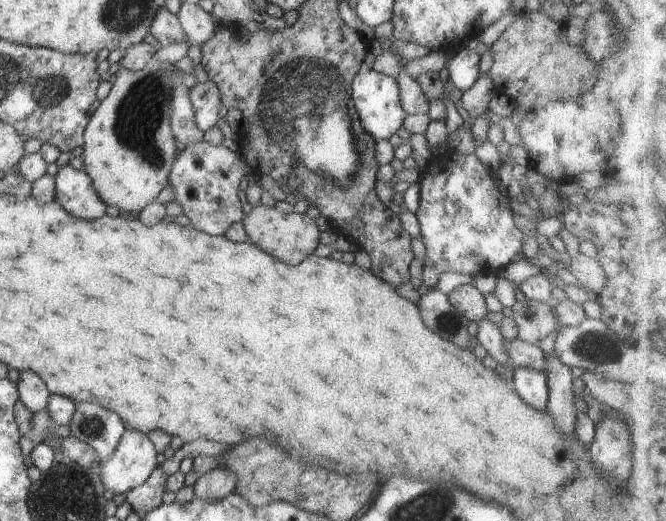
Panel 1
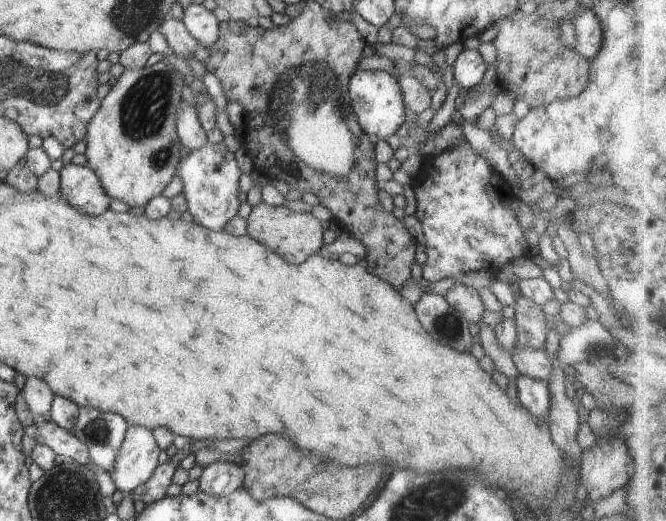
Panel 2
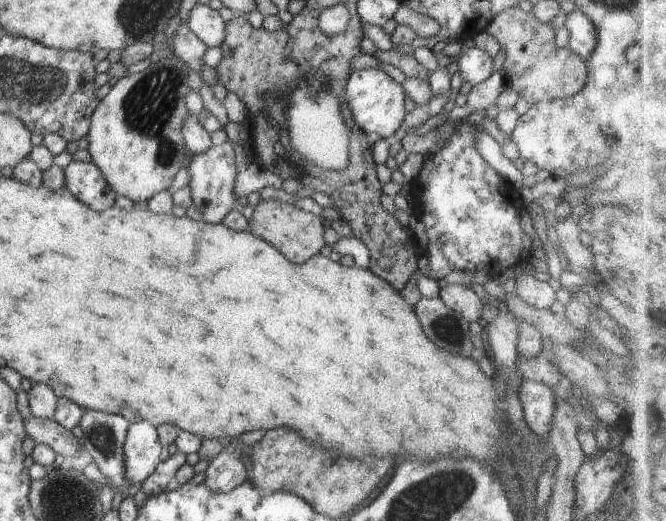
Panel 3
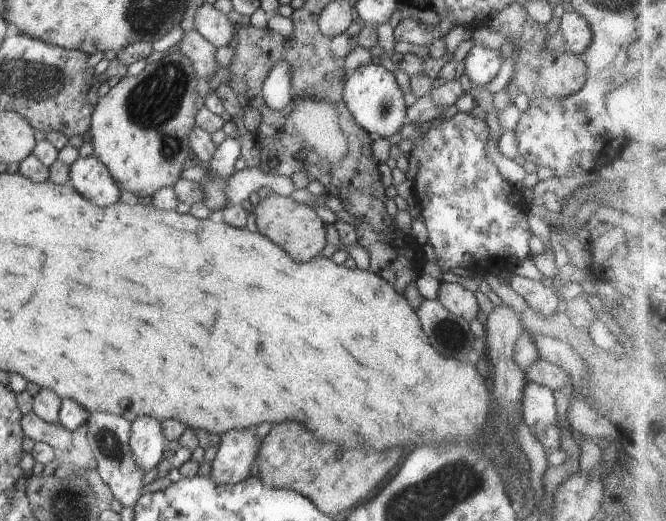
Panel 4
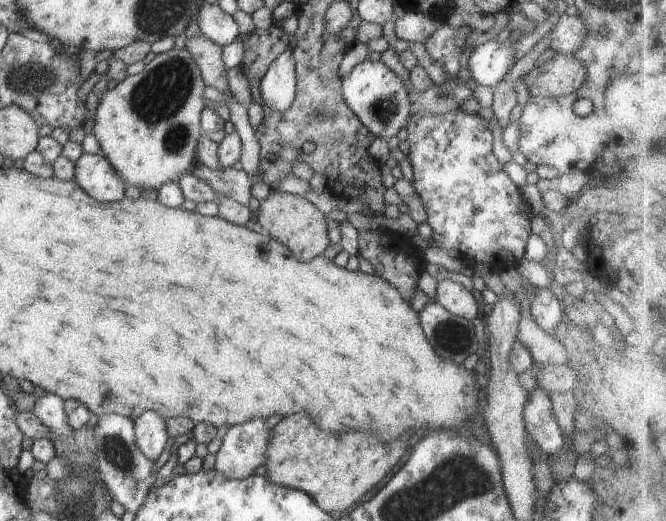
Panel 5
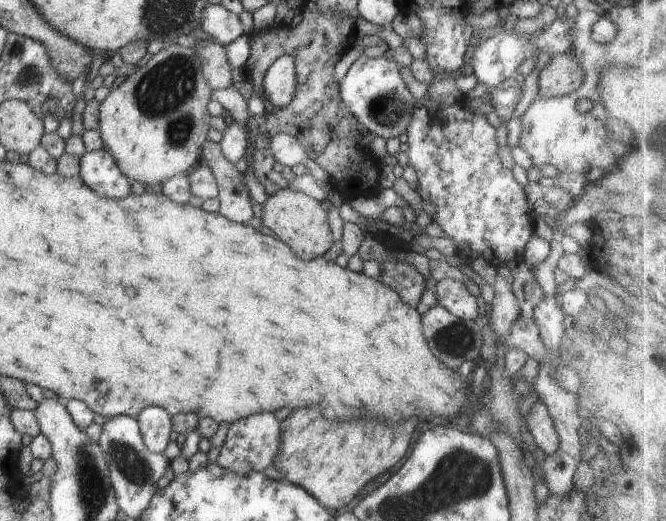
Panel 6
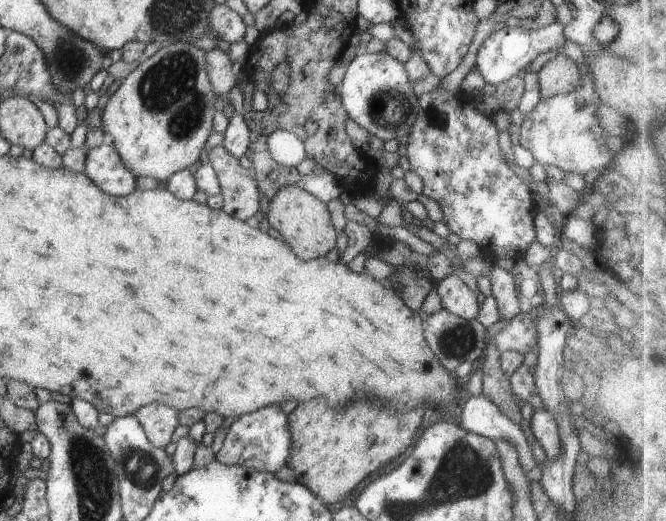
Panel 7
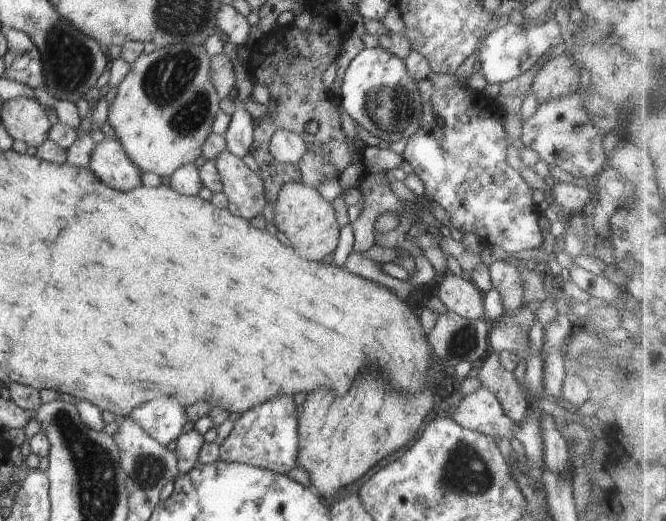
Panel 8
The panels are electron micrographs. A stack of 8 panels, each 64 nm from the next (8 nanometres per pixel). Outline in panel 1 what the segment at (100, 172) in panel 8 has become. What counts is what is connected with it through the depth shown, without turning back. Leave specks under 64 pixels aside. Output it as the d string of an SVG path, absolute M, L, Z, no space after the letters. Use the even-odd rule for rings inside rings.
M67 166L55 175L55 201L77 219L93 221L106 215L107 204L98 196L84 170Z

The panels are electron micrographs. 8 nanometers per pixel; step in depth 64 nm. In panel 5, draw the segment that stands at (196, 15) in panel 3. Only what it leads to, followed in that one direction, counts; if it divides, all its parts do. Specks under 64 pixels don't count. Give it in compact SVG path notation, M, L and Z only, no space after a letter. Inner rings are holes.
M206 3L197 12L197 24L200 32L208 40L221 47L238 39L240 30L232 15L222 11L218 4Z

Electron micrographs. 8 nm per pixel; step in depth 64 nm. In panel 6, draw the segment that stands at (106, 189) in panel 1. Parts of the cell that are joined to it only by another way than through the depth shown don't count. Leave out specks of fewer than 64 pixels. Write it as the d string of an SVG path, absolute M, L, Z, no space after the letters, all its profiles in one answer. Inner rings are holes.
M174 43L153 55L118 88L110 91L100 103L97 130L120 172L132 182L141 182L145 186L164 184L176 175L190 172L201 162L201 146L211 126L210 100L211 89L204 78L200 57L192 47Z

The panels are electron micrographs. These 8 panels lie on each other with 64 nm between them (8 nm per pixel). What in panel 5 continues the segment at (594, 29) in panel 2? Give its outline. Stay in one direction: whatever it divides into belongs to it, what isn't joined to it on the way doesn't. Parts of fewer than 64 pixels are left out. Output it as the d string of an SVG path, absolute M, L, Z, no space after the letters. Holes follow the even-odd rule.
M562 12L552 29L550 45L555 52L574 55L583 44L586 33L587 28L582 18Z

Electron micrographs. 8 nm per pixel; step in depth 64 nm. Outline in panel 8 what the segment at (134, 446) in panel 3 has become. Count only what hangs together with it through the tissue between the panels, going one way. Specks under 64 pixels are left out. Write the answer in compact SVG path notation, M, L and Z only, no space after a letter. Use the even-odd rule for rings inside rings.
M158 397L134 408L128 418L166 447L181 435L182 427L188 421L186 407L179 402L174 397Z

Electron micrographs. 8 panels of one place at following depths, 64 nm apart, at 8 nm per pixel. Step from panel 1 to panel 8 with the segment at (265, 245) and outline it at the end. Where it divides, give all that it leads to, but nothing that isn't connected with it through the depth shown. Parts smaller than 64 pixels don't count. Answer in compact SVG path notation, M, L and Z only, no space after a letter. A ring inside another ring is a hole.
M288 182L277 192L273 223L286 235L296 254L307 261L322 261L324 256L332 254L338 246L341 227L336 220L333 202L325 199L314 187L303 182Z

